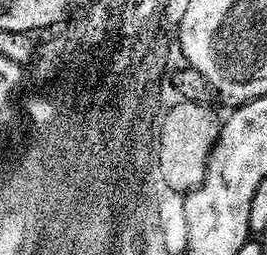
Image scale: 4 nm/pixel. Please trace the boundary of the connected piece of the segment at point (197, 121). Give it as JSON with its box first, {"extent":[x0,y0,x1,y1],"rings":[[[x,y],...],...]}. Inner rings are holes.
{"extent":[159,105,222,191],"rings":[[[185,105],[168,113],[167,122],[164,122],[163,145],[159,148],[159,156],[161,178],[165,180],[169,191],[197,190],[202,184],[222,125],[221,115],[216,115],[216,112],[212,106],[201,110],[200,106]]]}

